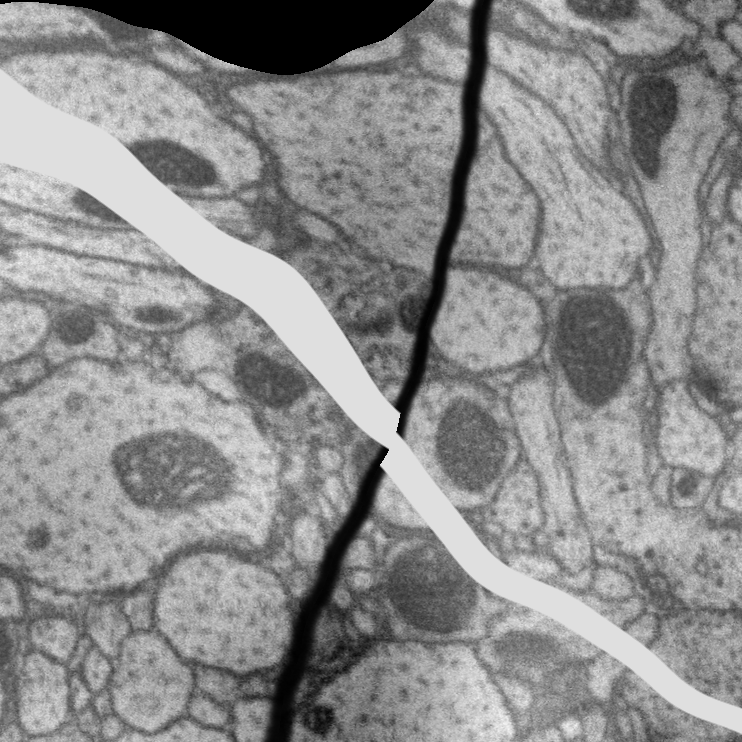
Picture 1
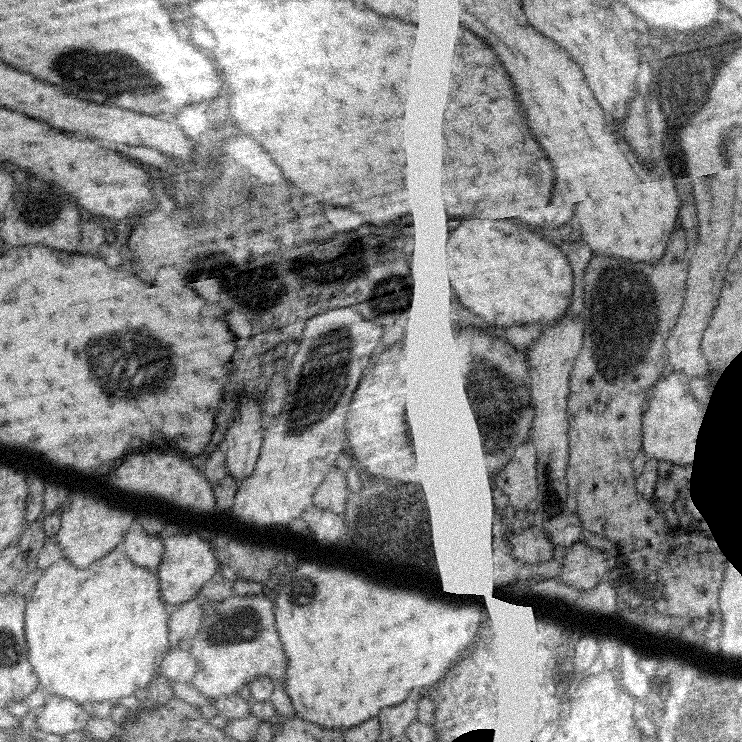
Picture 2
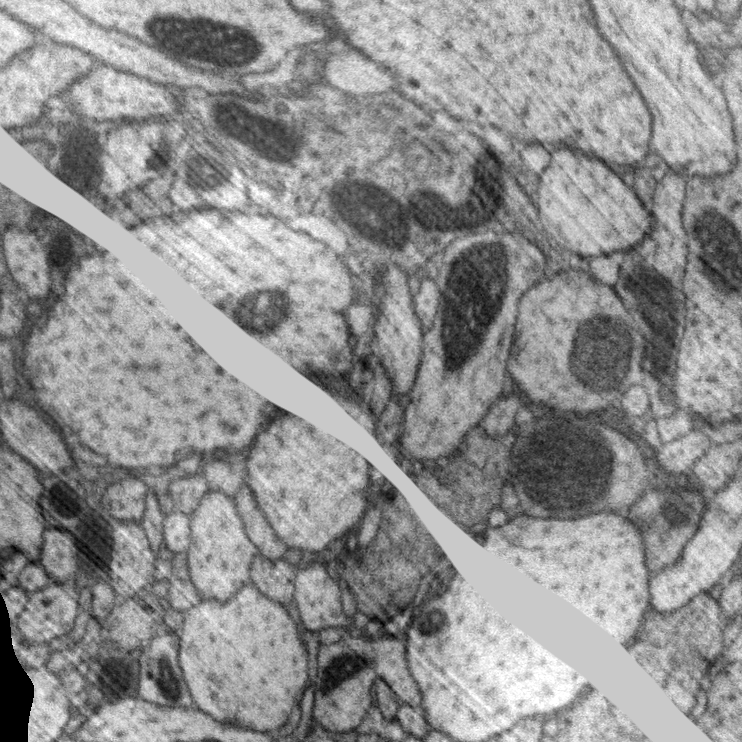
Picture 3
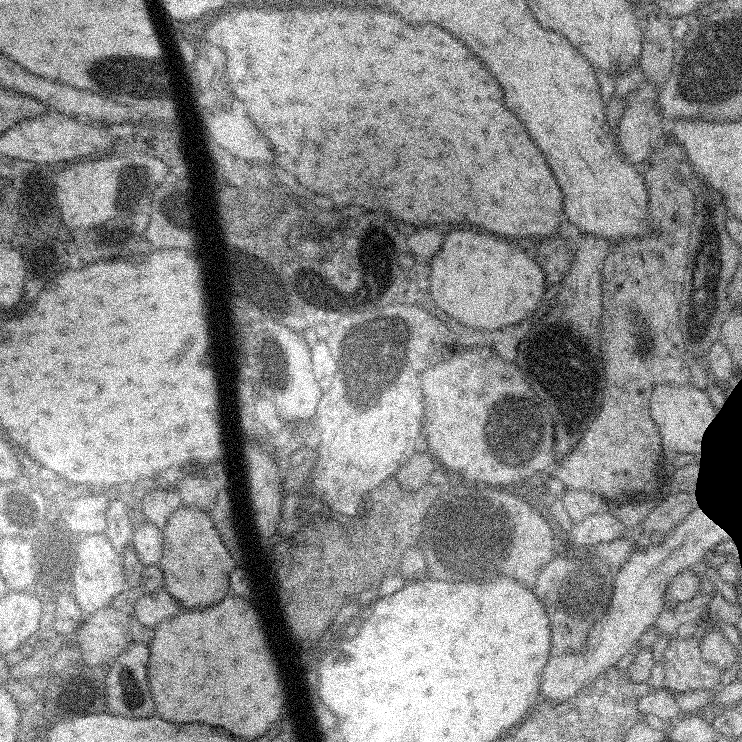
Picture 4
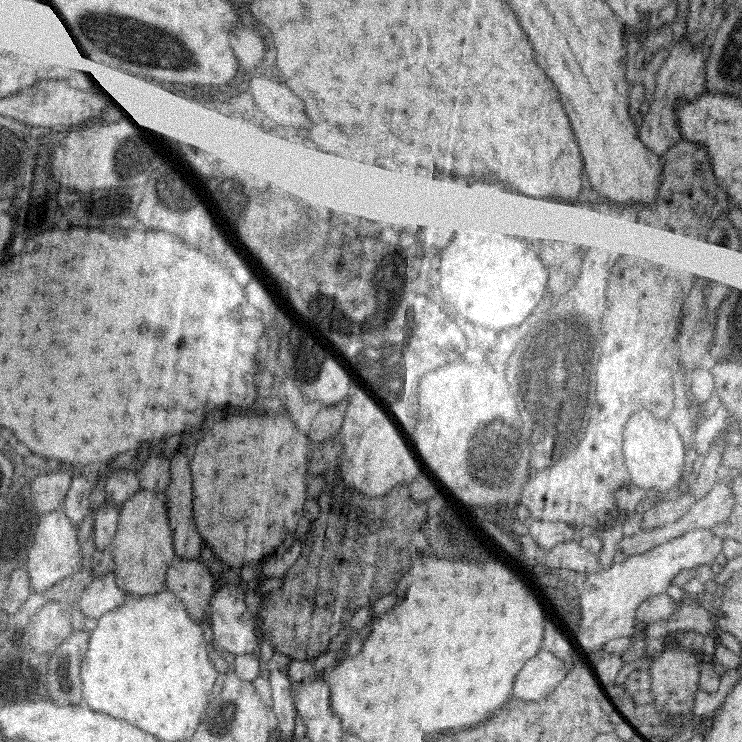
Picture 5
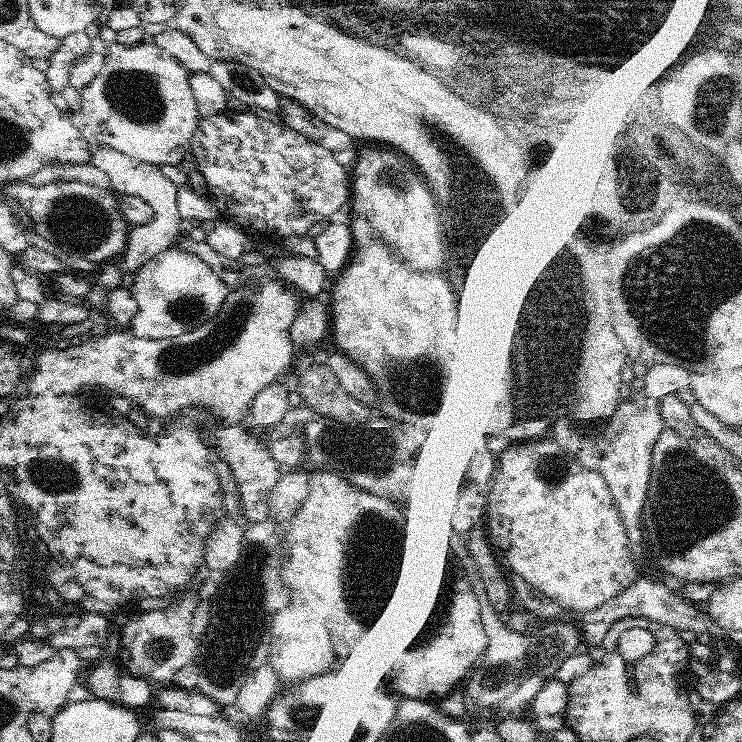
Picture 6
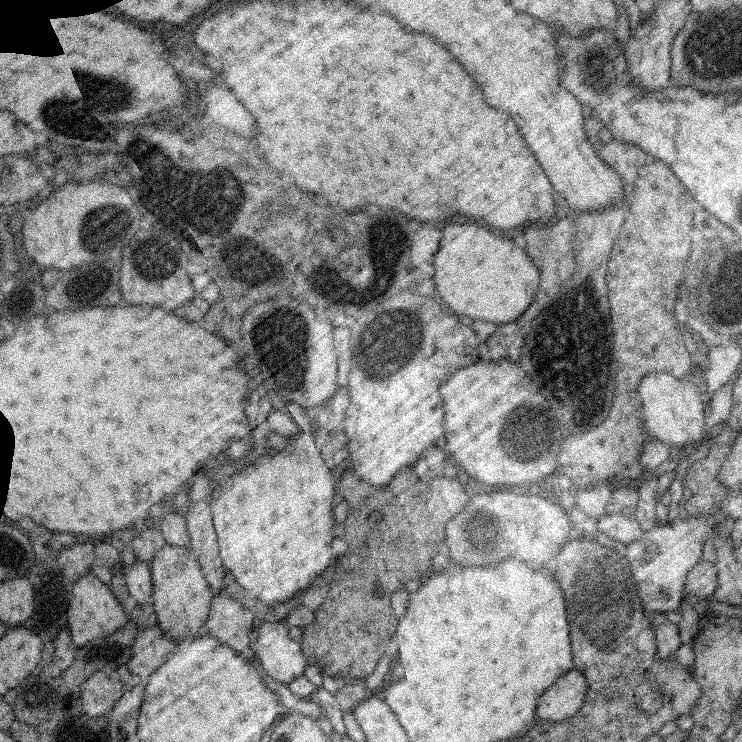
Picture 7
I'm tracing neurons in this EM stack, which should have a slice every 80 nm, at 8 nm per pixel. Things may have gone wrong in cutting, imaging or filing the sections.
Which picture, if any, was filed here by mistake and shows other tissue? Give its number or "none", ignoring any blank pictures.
6

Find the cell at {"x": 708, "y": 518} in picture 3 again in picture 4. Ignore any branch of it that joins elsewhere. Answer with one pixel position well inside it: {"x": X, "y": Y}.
{"x": 639, "y": 598}

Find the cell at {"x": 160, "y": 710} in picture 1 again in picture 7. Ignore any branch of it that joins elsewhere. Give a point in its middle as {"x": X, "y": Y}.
{"x": 181, "y": 597}

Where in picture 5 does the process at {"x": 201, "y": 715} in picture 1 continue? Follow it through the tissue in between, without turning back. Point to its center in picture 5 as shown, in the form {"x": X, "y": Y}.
{"x": 189, "y": 580}

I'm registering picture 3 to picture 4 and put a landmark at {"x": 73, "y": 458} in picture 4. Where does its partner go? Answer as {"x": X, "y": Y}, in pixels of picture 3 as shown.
{"x": 112, "y": 442}

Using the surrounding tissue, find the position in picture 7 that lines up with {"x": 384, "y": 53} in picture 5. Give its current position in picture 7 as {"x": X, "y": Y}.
{"x": 336, "y": 76}

